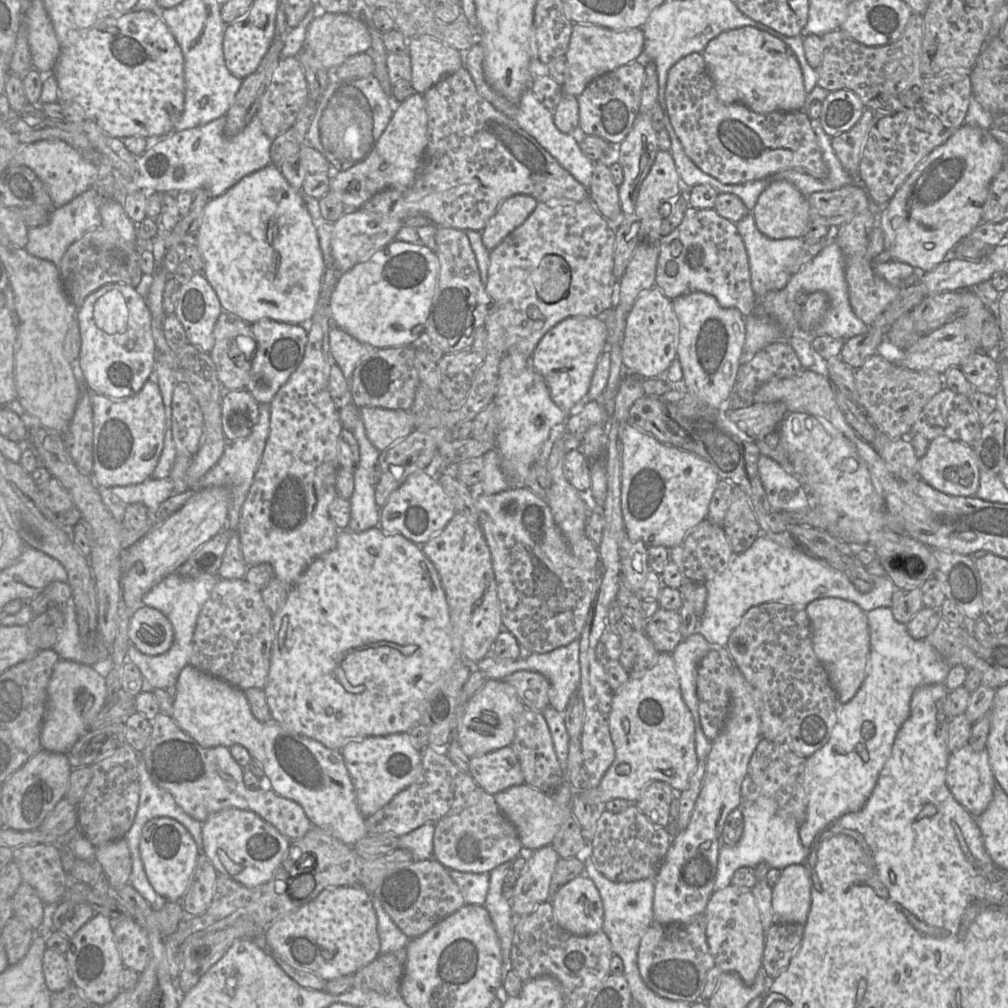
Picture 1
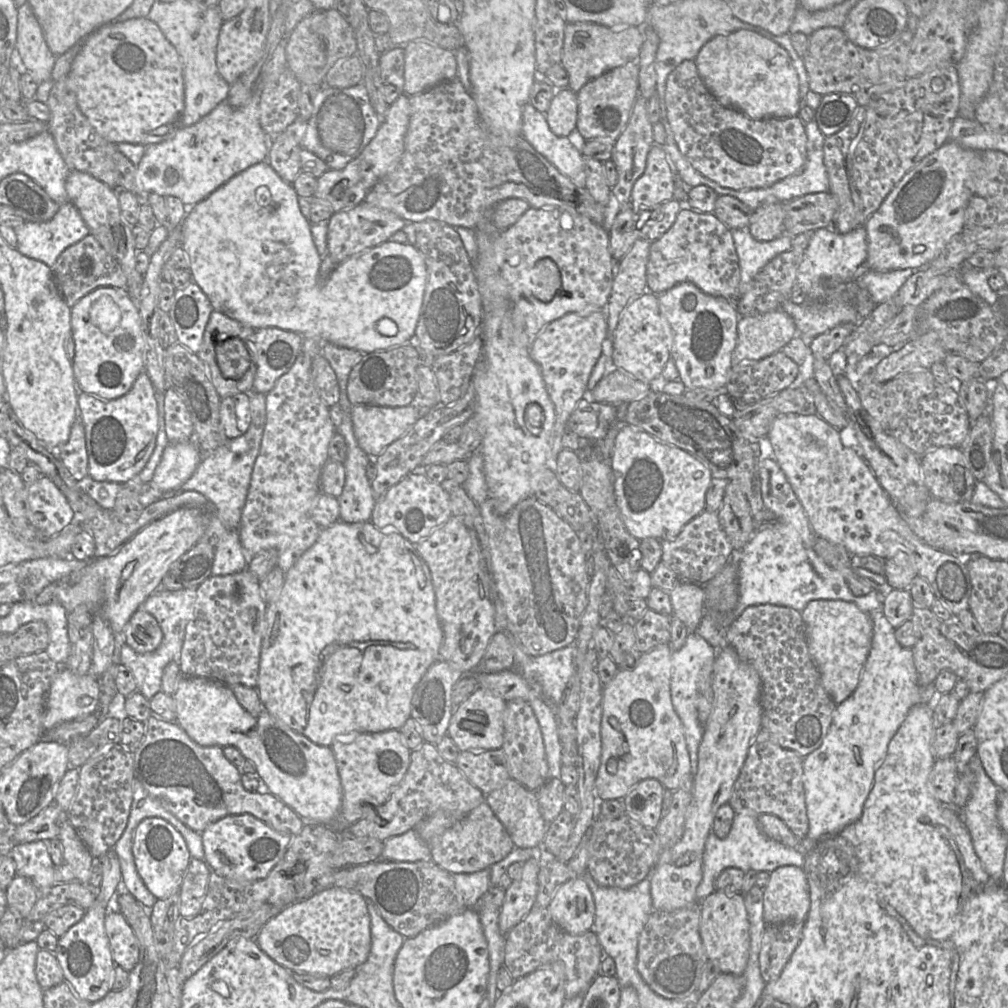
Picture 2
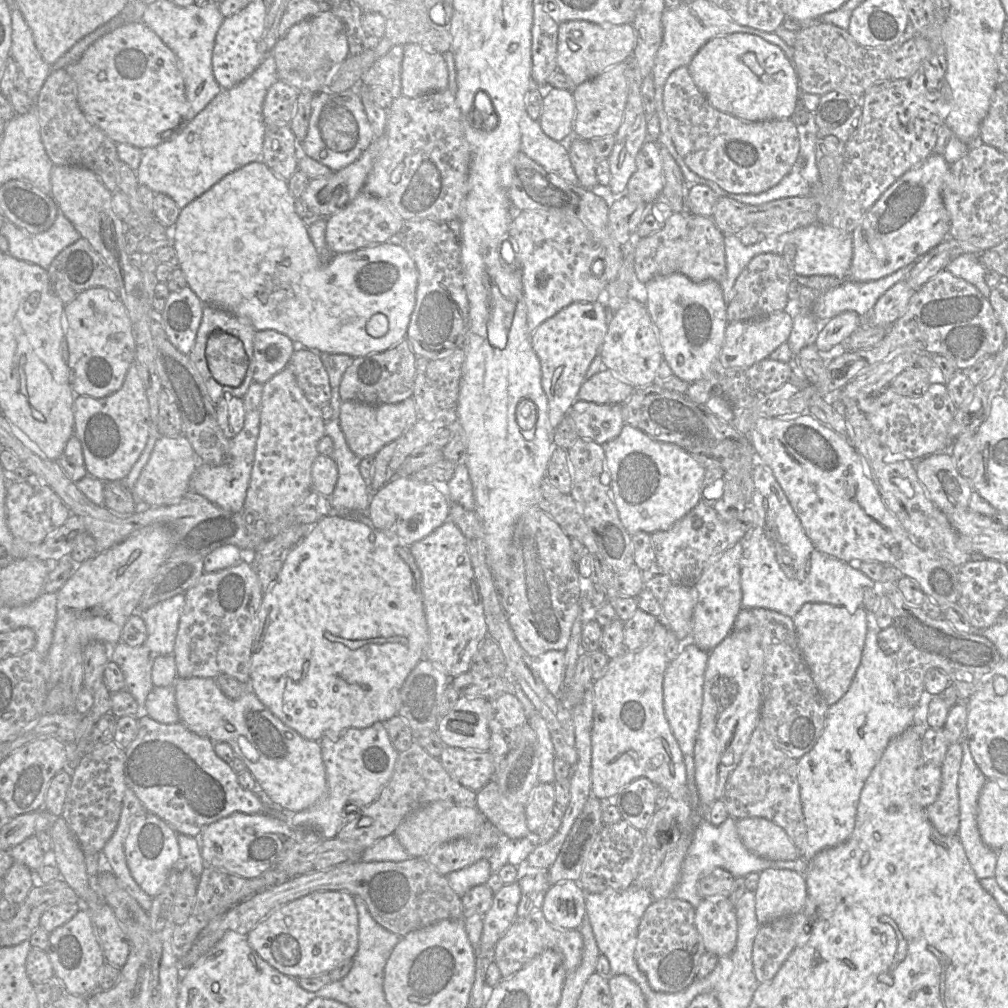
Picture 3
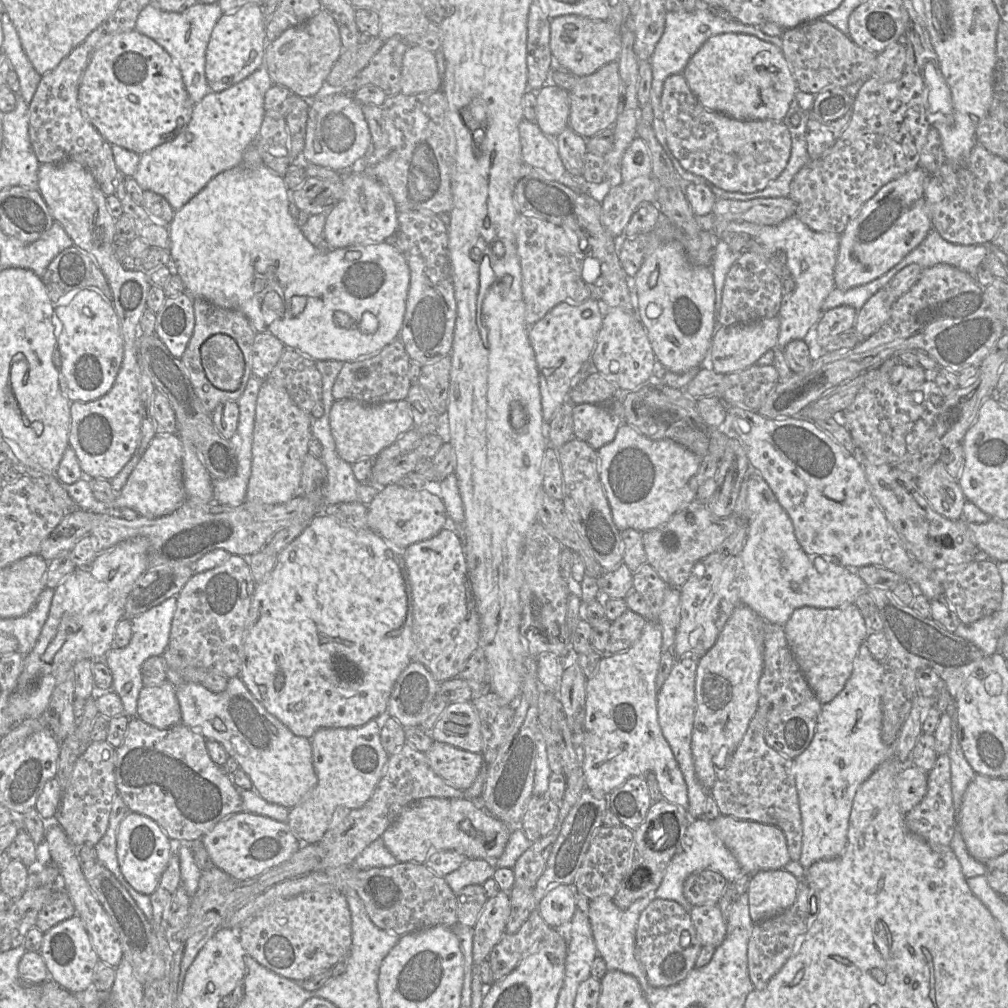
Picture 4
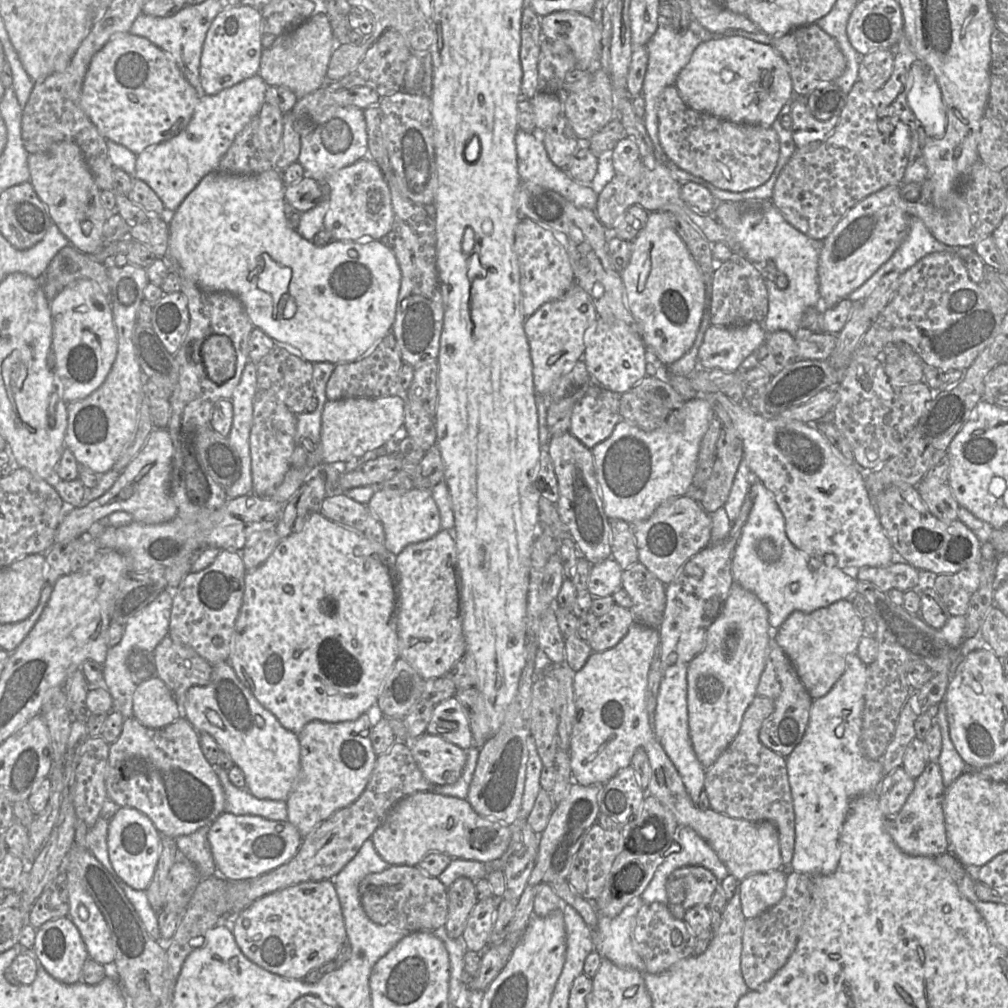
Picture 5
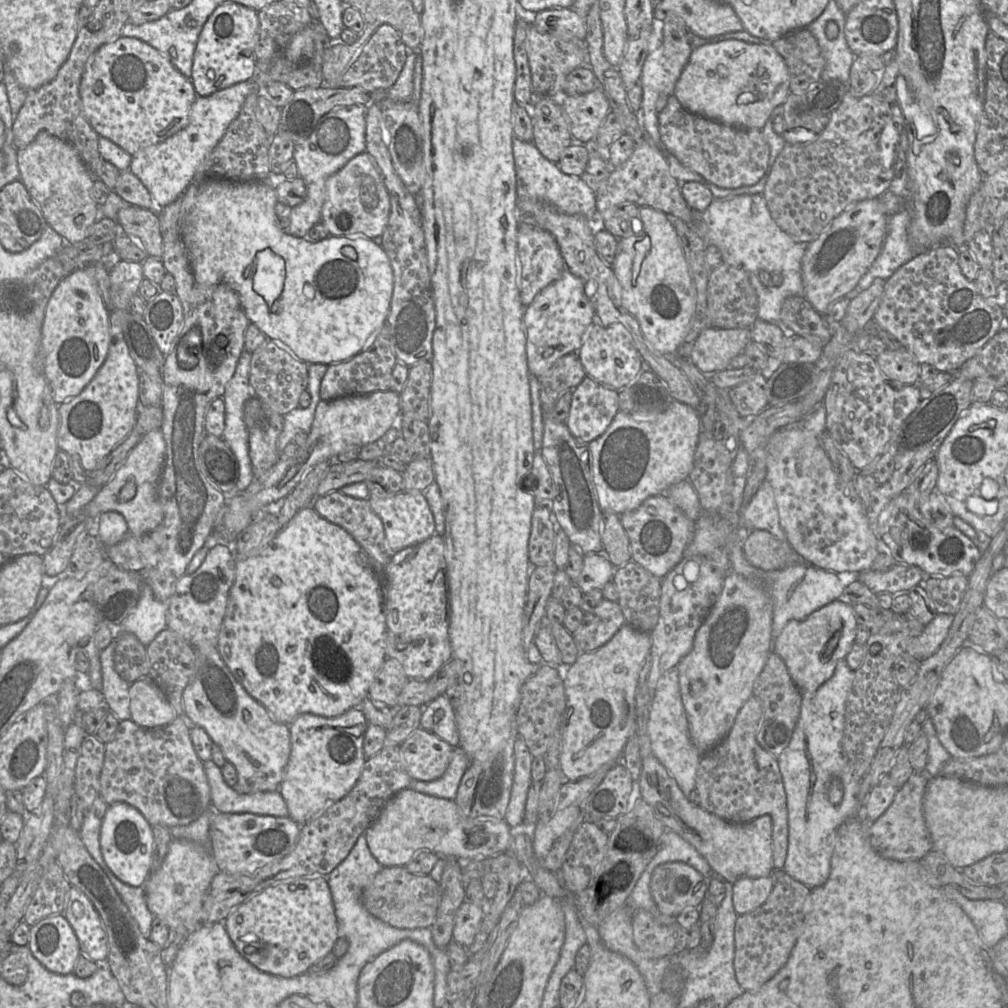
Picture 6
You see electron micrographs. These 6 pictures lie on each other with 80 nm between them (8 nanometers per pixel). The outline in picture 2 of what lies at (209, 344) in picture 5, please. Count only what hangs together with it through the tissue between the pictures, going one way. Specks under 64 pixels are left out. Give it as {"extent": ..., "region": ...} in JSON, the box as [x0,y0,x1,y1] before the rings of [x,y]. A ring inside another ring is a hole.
{"extent":[215,337,250,380],"region":[[[229,337],[217,343],[215,357],[221,374],[227,379],[238,380],[248,370],[250,356],[237,337]]]}

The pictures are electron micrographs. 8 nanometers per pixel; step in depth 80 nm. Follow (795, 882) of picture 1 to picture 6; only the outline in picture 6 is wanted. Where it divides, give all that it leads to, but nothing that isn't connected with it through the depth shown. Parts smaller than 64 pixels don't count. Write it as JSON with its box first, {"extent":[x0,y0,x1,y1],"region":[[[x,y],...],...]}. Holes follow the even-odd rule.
{"extent":[732,877,773,915],"region":[[[771,877],[742,878],[732,885],[733,906],[738,915],[759,908],[773,889]]]}

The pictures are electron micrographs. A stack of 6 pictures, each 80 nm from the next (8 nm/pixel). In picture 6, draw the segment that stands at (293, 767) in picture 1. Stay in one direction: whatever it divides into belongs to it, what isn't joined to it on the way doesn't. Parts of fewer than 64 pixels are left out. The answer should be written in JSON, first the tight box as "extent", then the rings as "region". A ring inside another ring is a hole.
{"extent":[183,645,291,794],"region":[[[198,645],[193,648],[196,671],[183,691],[184,715],[189,719],[190,725],[199,726],[206,731],[212,742],[219,746],[226,761],[235,767],[238,778],[236,785],[232,787],[235,791],[246,794],[277,791],[290,756],[291,741],[288,725],[276,721],[263,705],[246,692],[230,672],[215,646]]]}

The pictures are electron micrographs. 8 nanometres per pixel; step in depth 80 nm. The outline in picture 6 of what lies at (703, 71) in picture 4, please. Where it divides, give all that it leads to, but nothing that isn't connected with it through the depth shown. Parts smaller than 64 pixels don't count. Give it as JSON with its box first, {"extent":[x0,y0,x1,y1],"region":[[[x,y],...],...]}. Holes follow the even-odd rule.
{"extent":[674,39,790,130],"region":[[[730,39],[693,49],[676,83],[674,95],[687,111],[745,129],[761,130],[770,114],[790,94],[784,58],[771,44]]]}

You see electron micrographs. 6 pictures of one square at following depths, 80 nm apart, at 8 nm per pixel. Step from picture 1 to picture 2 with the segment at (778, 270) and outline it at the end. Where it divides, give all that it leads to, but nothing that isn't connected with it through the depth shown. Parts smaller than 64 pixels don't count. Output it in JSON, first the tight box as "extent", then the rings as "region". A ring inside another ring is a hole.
{"extent":[732,227,793,293],"region":[[[748,227],[733,230],[732,236],[741,273],[740,293],[770,260],[791,248],[793,237],[781,235],[771,241],[758,241],[751,236]]]}

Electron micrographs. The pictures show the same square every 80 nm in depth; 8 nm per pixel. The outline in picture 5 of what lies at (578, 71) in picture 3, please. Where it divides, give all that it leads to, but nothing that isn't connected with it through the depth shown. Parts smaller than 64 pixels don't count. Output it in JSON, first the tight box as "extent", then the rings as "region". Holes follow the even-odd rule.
{"extent":[541,11,600,69],"region":[[[557,11],[541,17],[543,37],[565,44],[573,53],[576,68],[599,69],[600,31],[590,17],[572,11]]]}

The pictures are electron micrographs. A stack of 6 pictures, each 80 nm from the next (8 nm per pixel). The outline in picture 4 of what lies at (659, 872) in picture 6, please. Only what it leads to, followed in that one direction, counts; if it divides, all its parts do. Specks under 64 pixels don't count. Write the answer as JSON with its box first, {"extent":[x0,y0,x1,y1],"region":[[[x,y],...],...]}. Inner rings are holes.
{"extent":[683,869,728,906],"region":[[[705,869],[692,873],[684,882],[683,894],[692,906],[717,903],[728,886],[717,871]]]}

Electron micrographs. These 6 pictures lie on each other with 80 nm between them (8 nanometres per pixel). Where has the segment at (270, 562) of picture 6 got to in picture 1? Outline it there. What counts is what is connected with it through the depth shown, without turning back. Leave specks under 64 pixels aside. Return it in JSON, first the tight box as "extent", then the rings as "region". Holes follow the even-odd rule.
{"extent":[263,527,461,751],"region":[[[380,527],[362,533],[355,533],[349,529],[339,530],[336,547],[316,559],[301,578],[290,586],[285,605],[273,615],[271,664],[263,688],[271,717],[277,724],[299,735],[314,739],[327,748],[340,751],[353,740],[368,736],[408,733],[411,727],[423,723],[425,704],[431,688],[457,662],[461,661],[452,648],[450,612],[440,576],[420,548],[421,546],[402,535],[387,534]]]}

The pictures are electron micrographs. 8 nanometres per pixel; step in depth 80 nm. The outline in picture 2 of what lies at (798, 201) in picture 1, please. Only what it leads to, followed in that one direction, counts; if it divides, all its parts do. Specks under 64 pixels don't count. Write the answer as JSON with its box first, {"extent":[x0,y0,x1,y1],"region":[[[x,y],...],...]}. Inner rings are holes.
{"extent":[748,203,785,241],"region":[[[763,203],[753,211],[748,229],[758,241],[771,241],[785,234],[783,203]]]}

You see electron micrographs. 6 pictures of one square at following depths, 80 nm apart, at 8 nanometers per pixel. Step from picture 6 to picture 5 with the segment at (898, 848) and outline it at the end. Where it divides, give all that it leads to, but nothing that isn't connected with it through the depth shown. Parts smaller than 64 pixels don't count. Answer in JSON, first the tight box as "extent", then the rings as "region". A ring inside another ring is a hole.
{"extent":[886,761,949,857],"region":[[[938,761],[929,762],[922,774],[915,778],[914,789],[901,810],[887,817],[886,829],[903,853],[916,857],[935,857],[949,853],[943,811],[945,789]]]}

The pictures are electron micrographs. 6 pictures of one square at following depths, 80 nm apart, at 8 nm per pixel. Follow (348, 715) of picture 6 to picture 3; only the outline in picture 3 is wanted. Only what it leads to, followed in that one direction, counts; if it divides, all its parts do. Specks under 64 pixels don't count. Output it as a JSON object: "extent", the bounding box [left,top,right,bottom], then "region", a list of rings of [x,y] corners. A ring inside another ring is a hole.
{"extent":[285,722,399,839],"region":[[[382,722],[363,729],[349,728],[340,735],[327,734],[319,744],[326,772],[326,793],[309,808],[287,814],[285,819],[294,829],[313,829],[324,839],[331,839],[336,838],[343,825],[359,815],[359,808],[368,806],[379,797],[393,774],[399,753],[392,746]]]}

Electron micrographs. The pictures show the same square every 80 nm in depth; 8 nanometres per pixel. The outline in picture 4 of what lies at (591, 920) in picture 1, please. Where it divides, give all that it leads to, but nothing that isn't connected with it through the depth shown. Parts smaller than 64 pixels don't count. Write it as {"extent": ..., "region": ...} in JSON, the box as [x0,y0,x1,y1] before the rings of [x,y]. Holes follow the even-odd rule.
{"extent":[538,885,577,928],"region":[[[559,885],[550,889],[538,903],[538,912],[552,928],[568,924],[577,905],[573,885]]]}

